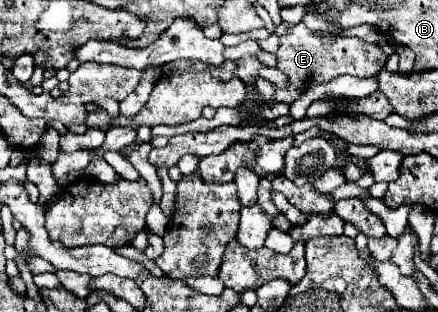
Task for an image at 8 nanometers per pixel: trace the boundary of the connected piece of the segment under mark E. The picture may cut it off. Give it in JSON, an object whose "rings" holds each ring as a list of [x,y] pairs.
{"rings":[[[303,22],[295,24],[293,28],[289,28],[289,32],[279,38],[279,50],[277,50],[275,56],[277,56],[277,68],[287,76],[287,84],[289,84],[289,86],[287,86],[287,88],[277,88],[277,86],[275,86],[277,92],[273,94],[271,100],[265,100],[265,98],[259,94],[259,90],[255,88],[255,80],[259,78],[259,68],[263,66],[263,64],[259,62],[259,58],[257,58],[257,56],[243,56],[243,58],[237,60],[237,72],[235,72],[235,74],[237,74],[247,86],[253,86],[255,102],[257,102],[257,104],[265,104],[265,106],[273,106],[275,102],[291,104],[291,102],[295,102],[295,100],[299,98],[301,93],[307,91],[303,86],[308,86],[309,89],[309,84],[329,82],[329,80],[333,80],[333,78],[337,78],[337,76],[343,76],[343,74],[351,74],[351,76],[359,76],[359,78],[369,78],[369,76],[379,74],[379,72],[383,70],[385,62],[387,62],[387,56],[385,56],[385,54],[381,52],[381,48],[375,46],[375,44],[367,44],[365,40],[359,40],[359,38],[343,38],[343,36],[339,36],[339,38],[321,38],[321,36],[317,36],[313,30],[309,30]]]}

